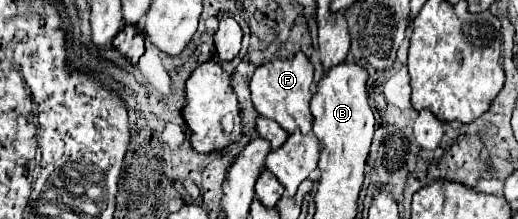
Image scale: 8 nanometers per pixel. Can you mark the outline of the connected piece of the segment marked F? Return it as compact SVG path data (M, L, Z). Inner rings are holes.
M295 54L291 60L271 60L261 66L257 66L255 74L251 76L251 100L255 110L265 116L275 120L277 124L283 126L289 134L299 128L301 134L311 132L311 110L309 110L309 100L311 100L311 84L313 84L313 66L305 58L305 54Z

